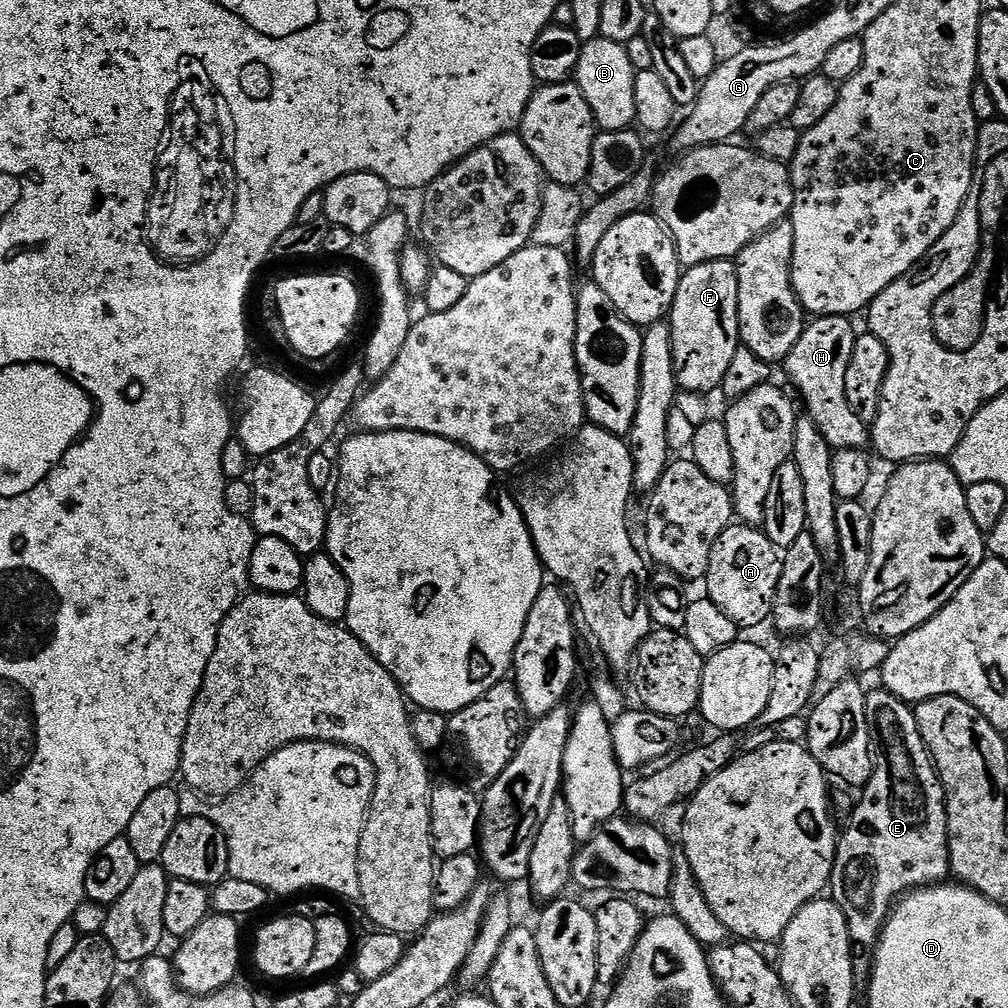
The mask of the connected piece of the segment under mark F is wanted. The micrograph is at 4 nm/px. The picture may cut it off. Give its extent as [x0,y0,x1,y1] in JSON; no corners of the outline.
[670,260,742,394]

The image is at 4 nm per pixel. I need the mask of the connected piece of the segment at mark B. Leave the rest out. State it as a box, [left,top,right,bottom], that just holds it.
[574,38,637,132]

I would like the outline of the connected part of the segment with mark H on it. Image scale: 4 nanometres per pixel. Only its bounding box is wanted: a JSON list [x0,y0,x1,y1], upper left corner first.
[782,316,870,450]

